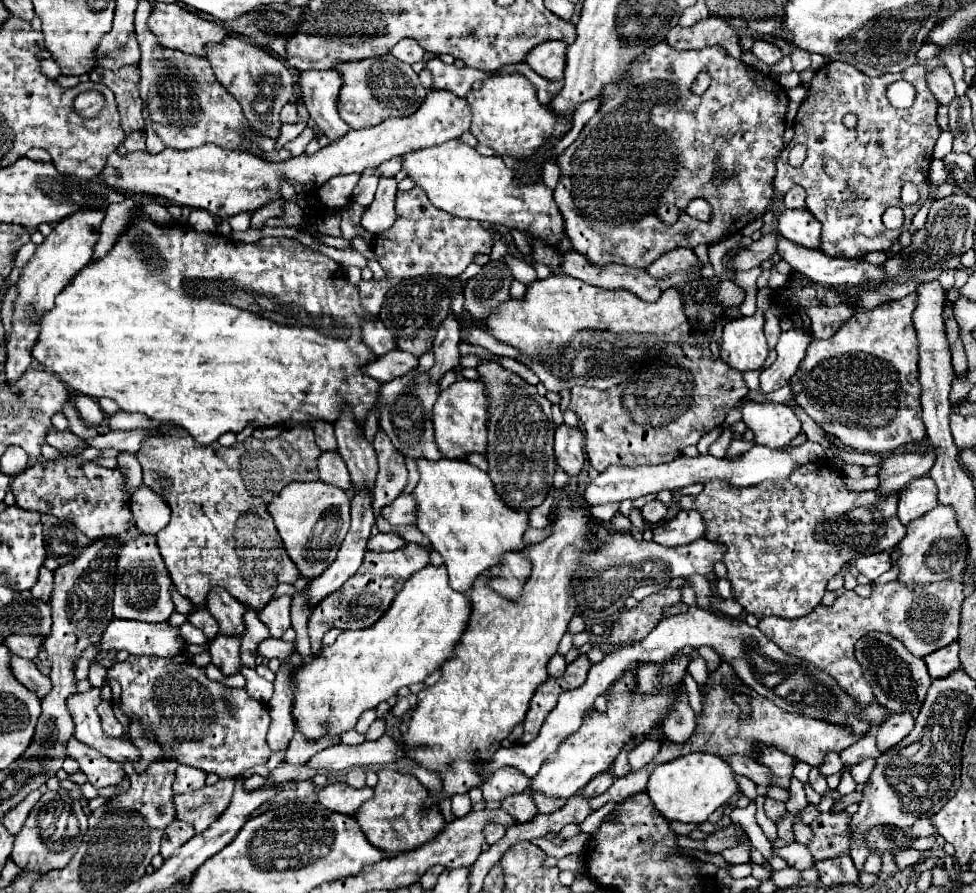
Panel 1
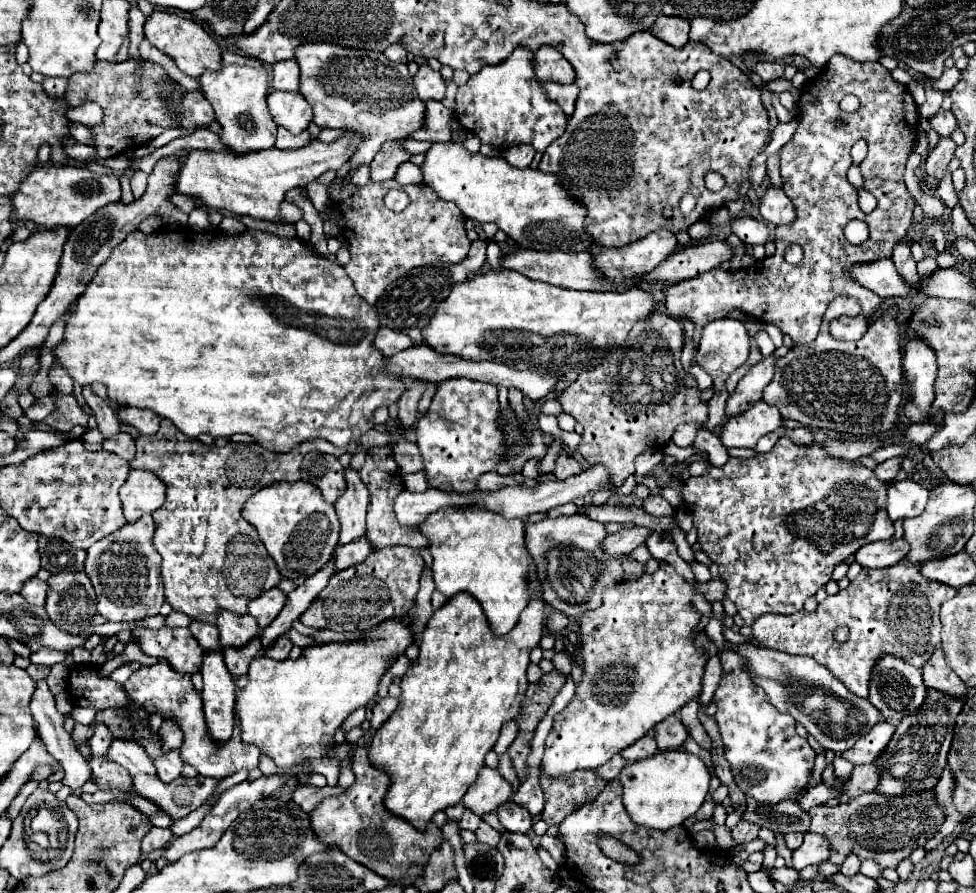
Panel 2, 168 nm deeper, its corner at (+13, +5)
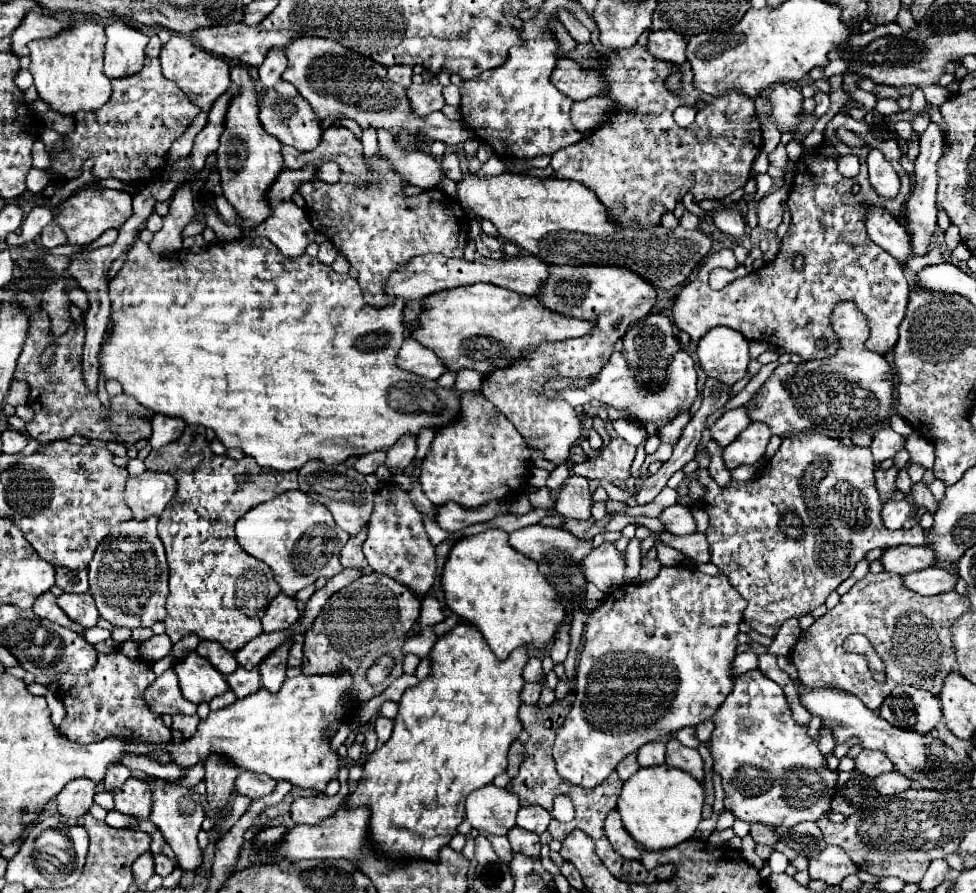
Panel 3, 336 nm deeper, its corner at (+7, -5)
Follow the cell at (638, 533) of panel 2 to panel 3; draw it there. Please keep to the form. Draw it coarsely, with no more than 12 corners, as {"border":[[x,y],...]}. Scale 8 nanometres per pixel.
{"border":[[602,543],[584,561],[584,575],[602,593],[626,583],[626,557]]}

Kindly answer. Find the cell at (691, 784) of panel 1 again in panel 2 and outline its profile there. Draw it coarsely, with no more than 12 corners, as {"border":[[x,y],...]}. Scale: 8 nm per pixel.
{"border":[[686,751],[628,763],[636,825],[666,831],[700,809],[710,773]]}

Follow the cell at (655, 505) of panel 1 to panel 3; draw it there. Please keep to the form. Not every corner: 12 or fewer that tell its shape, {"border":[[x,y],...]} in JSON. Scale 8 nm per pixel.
{"border":[[666,507],[658,519],[676,535],[696,531],[690,509]]}

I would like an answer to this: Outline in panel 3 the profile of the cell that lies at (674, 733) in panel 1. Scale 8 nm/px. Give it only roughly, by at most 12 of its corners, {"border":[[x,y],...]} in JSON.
{"border":[[670,737],[666,765],[704,781],[702,757],[696,749]]}

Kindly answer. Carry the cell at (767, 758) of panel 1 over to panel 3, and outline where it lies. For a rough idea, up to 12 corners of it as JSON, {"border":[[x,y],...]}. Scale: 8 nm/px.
{"border":[[734,677],[712,721],[724,807],[792,827],[838,773],[780,685]]}

